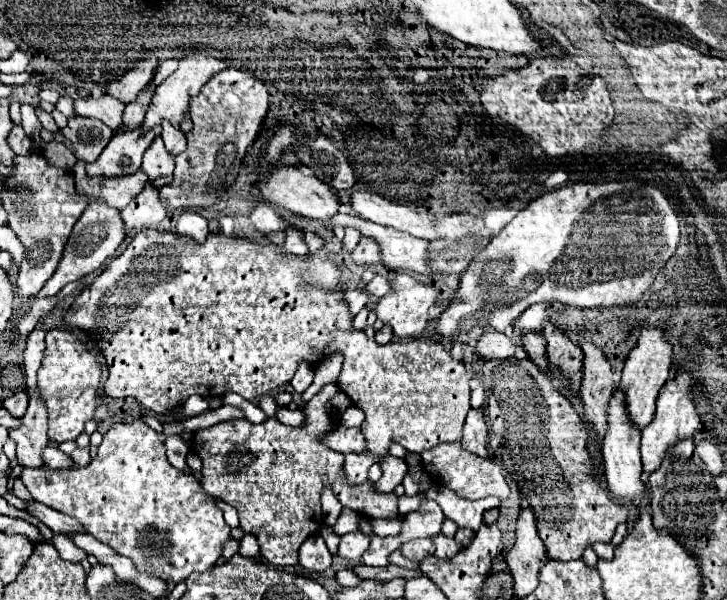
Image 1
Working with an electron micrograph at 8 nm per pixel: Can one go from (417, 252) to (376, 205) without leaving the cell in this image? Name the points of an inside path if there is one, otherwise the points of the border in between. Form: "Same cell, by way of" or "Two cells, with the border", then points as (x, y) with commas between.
Two cells, with the border (359, 217), (376, 222), (381, 226), (394, 228), (399, 232), (406, 232), (417, 238), (427, 239), (428, 241)

